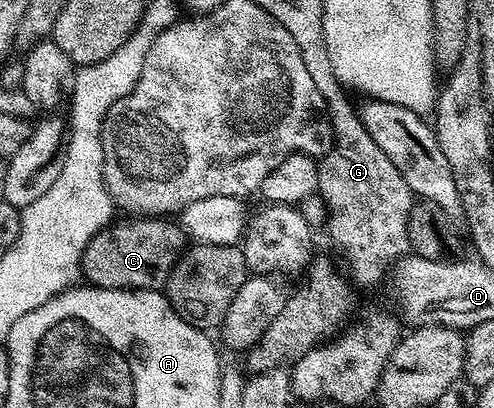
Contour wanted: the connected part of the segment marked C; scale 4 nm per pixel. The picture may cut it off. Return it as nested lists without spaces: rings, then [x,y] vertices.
[[[129,216],[126,217],[126,219],[126,222],[117,220],[106,226],[104,230],[97,233],[87,244],[87,248],[81,257],[81,274],[83,275],[84,281],[88,283],[88,285],[107,288],[108,290],[161,290],[169,281],[169,273],[173,270],[173,265],[178,262],[187,249],[187,235],[176,221],[166,220],[161,216]]]

